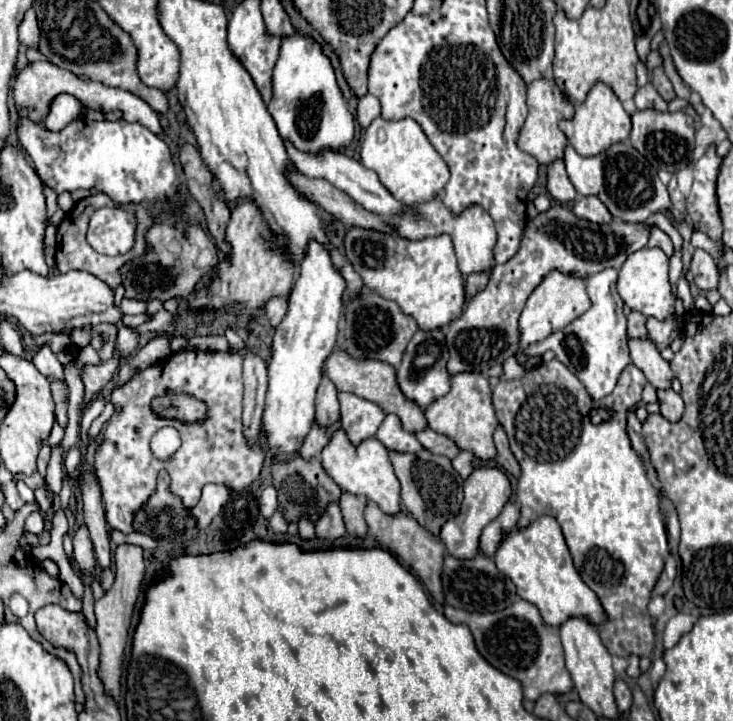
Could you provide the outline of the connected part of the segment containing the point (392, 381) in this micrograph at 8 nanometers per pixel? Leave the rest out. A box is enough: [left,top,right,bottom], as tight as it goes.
[325,350,427,432]

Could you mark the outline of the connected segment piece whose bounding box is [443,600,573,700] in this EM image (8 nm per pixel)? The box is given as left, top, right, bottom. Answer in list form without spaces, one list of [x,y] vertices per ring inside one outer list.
[[[517,600],[501,612],[489,612],[489,614],[467,612],[467,610],[457,610],[453,606],[445,606],[443,614],[447,620],[455,624],[467,624],[471,628],[481,656],[497,670],[517,678],[523,684],[525,690],[523,694],[527,700],[537,700],[545,692],[565,694],[573,688],[571,676],[563,660],[559,630],[545,624],[539,610],[531,602]]]

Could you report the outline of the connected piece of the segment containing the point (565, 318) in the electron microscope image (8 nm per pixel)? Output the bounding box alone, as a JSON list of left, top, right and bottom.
[519,270,589,348]

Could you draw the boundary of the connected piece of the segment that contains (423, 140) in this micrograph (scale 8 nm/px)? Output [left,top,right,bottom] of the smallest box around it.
[361,118,449,204]

